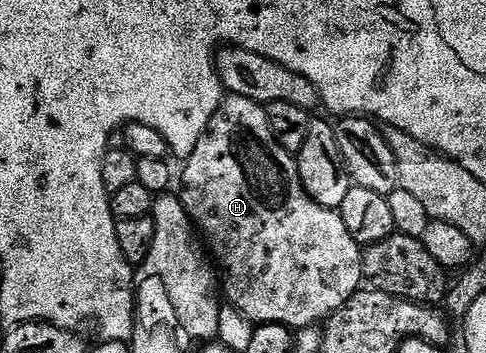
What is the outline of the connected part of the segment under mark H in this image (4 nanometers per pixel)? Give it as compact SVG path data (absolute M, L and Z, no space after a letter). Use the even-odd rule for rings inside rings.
M228 94L223 98L210 120L210 124L204 129L202 140L198 140L194 152L186 159L183 166L184 175L181 178L179 175L178 178L178 197L183 202L188 215L192 218L197 231L206 239L215 265L222 271L222 294L227 305L232 306L238 312L242 312L242 316L246 316L254 324L273 322L299 332L315 327L317 324L335 316L344 307L346 300L350 300L355 294L360 293L362 283L365 281L360 243L354 240L354 236L350 236L350 232L346 232L346 224L342 224L337 211L326 209L325 206L318 204L306 192L306 188L300 179L300 169L296 167L296 158L288 154L286 148L282 148L278 144L278 140L270 128L268 111L261 103L246 100L246 96L238 96L237 94Z

